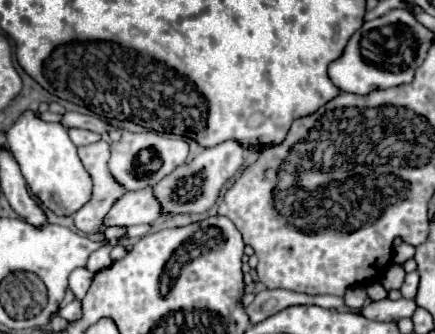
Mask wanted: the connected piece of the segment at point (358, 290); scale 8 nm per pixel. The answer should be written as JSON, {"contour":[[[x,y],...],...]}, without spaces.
{"contour":[[[364,285],[350,287],[350,289],[346,291],[344,299],[346,299],[346,305],[348,305],[350,309],[354,309],[354,311],[360,311],[360,309],[364,307],[366,299],[368,299],[368,295],[366,295],[366,287],[364,287]]]}

